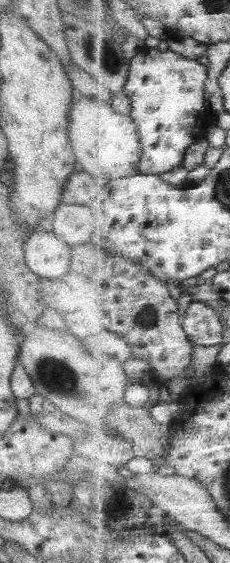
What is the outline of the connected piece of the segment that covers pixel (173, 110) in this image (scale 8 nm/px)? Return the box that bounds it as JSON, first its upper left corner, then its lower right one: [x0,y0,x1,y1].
[124,47,208,175]

